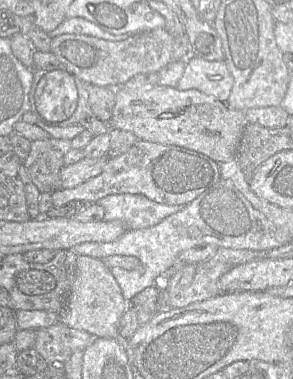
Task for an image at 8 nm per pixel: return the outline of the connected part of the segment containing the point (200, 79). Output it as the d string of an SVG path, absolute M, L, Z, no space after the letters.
M189 56L184 73L176 88L181 91L197 89L221 102L226 102L231 93L234 79L225 60L208 61Z

